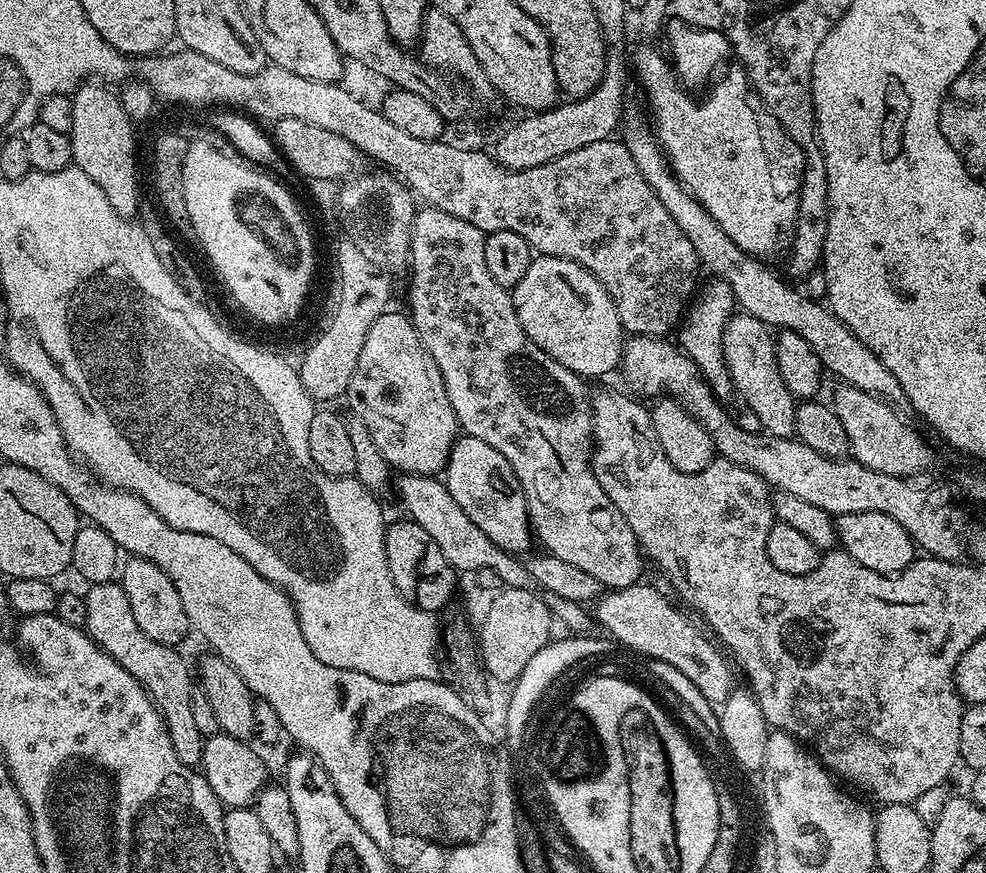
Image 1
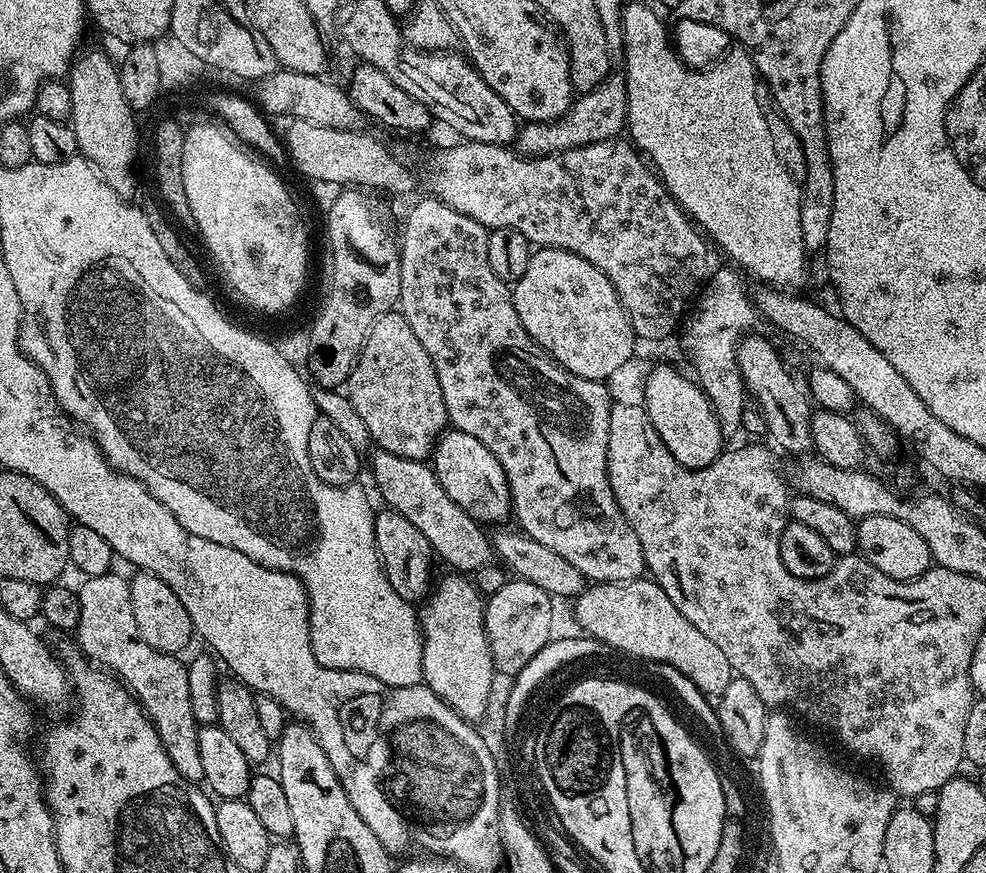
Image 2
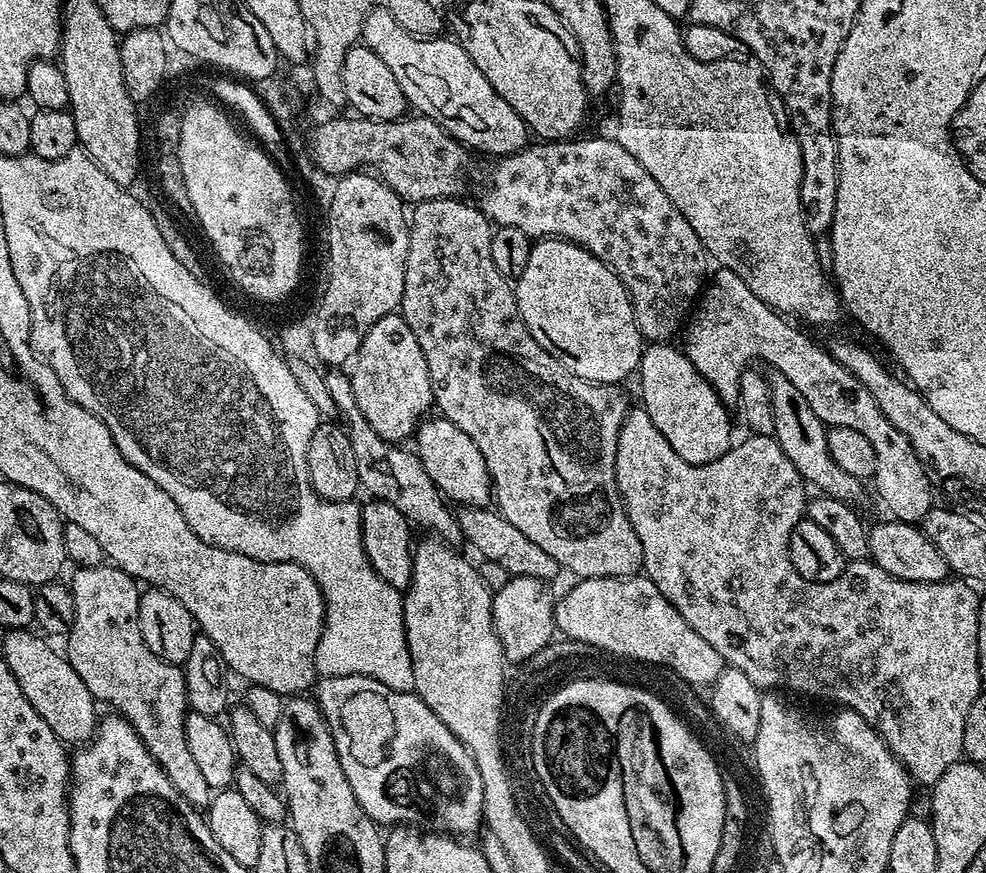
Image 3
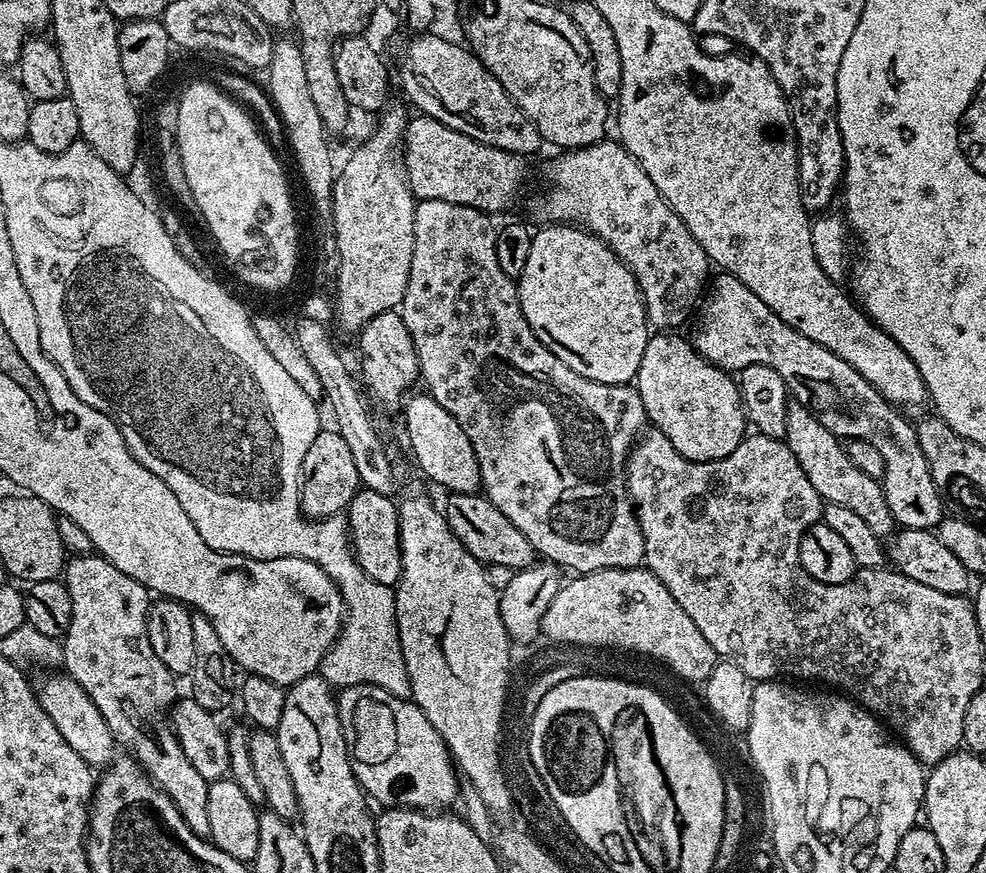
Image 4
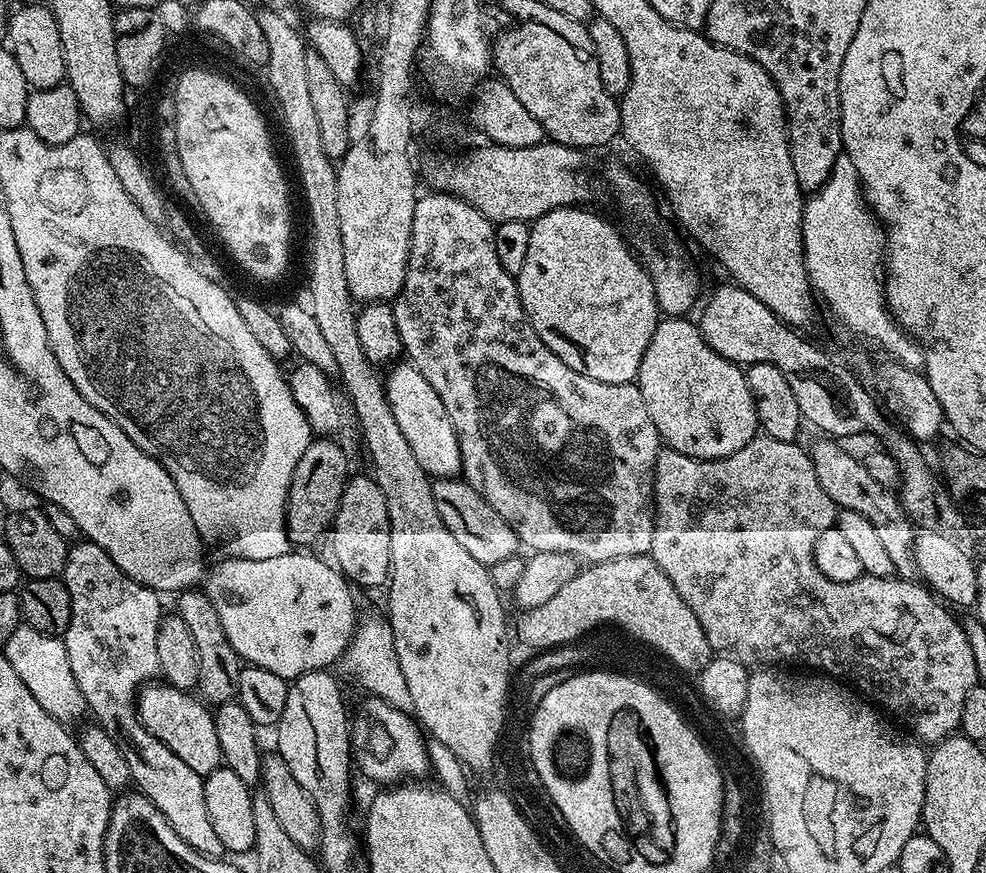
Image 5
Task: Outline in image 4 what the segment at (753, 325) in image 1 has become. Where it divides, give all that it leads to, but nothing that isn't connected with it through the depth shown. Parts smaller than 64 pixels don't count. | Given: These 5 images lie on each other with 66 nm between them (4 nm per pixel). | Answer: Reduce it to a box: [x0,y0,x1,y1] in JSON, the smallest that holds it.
[783,402,897,538]

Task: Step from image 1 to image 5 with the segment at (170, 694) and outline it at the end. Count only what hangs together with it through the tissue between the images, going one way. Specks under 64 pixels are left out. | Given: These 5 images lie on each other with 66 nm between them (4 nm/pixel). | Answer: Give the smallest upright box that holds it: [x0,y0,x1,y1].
[62,538,225,857]

